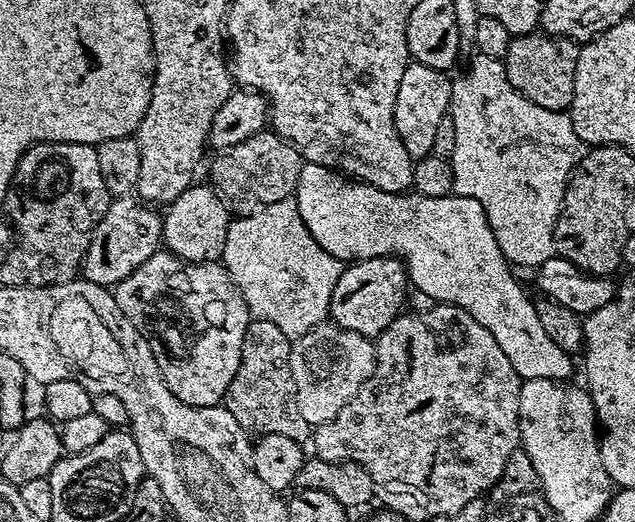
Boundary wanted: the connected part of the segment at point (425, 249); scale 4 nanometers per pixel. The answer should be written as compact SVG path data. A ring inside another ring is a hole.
M309 161L302 166L295 198L299 217L303 217L311 237L315 237L315 241L319 241L327 253L342 261L375 257L396 257L402 260L409 272L410 284L425 294L426 300L452 303L454 307L475 317L479 325L486 327L491 337L499 341L499 349L507 353L511 365L515 365L522 380L568 380L574 360L566 351L559 349L551 337L547 337L543 321L539 321L536 302L532 298L529 300L520 281L513 276L514 268L505 258L503 249L499 249L499 241L495 239L495 233L479 201L456 194L427 197L416 193L387 193L370 183L354 181L342 172L326 167L321 161Z

